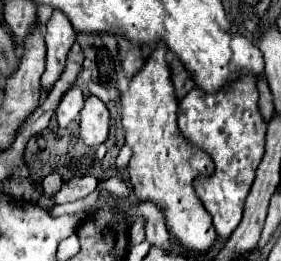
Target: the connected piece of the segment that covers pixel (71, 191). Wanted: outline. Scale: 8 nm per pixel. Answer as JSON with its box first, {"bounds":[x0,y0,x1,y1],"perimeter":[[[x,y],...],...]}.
{"bounds":[39,176,99,208],"perimeter":[[[81,176],[81,178],[73,178],[67,184],[63,184],[63,188],[59,190],[59,194],[55,198],[45,198],[41,194],[39,198],[39,206],[41,208],[51,208],[53,204],[65,204],[65,202],[75,202],[79,198],[89,196],[99,184],[99,179],[95,176]]]}

